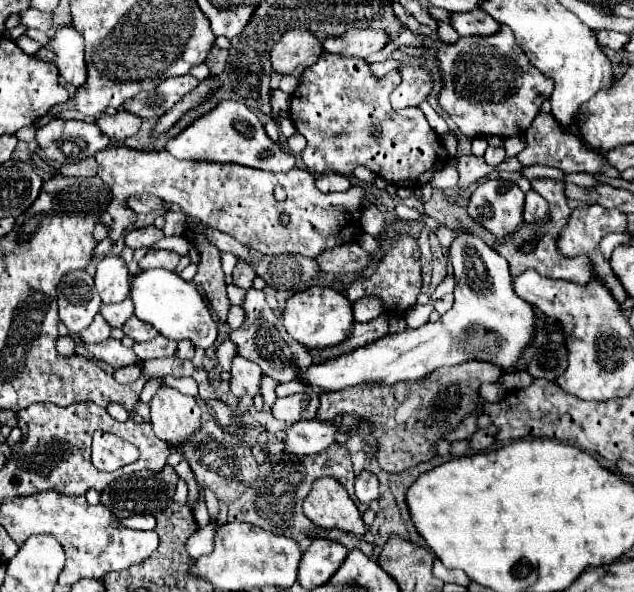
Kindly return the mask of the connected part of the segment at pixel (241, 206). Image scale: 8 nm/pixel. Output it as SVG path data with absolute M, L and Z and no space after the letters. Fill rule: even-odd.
M106 147L98 151L96 163L98 177L112 191L112 201L98 219L98 223L108 227L108 239L112 239L112 243L116 243L136 221L136 213L124 207L126 197L134 193L152 193L164 201L172 201L180 205L182 213L232 235L242 245L248 245L264 255L298 253L316 259L326 249L352 243L360 233L364 189L360 185L352 185L344 193L320 193L314 185L314 175L308 169L272 173L236 163L180 161L168 151L144 153L128 147ZM276 185L282 185L288 193L286 201L282 203L274 199ZM284 211L290 215L288 227L284 227L278 219L278 215Z

